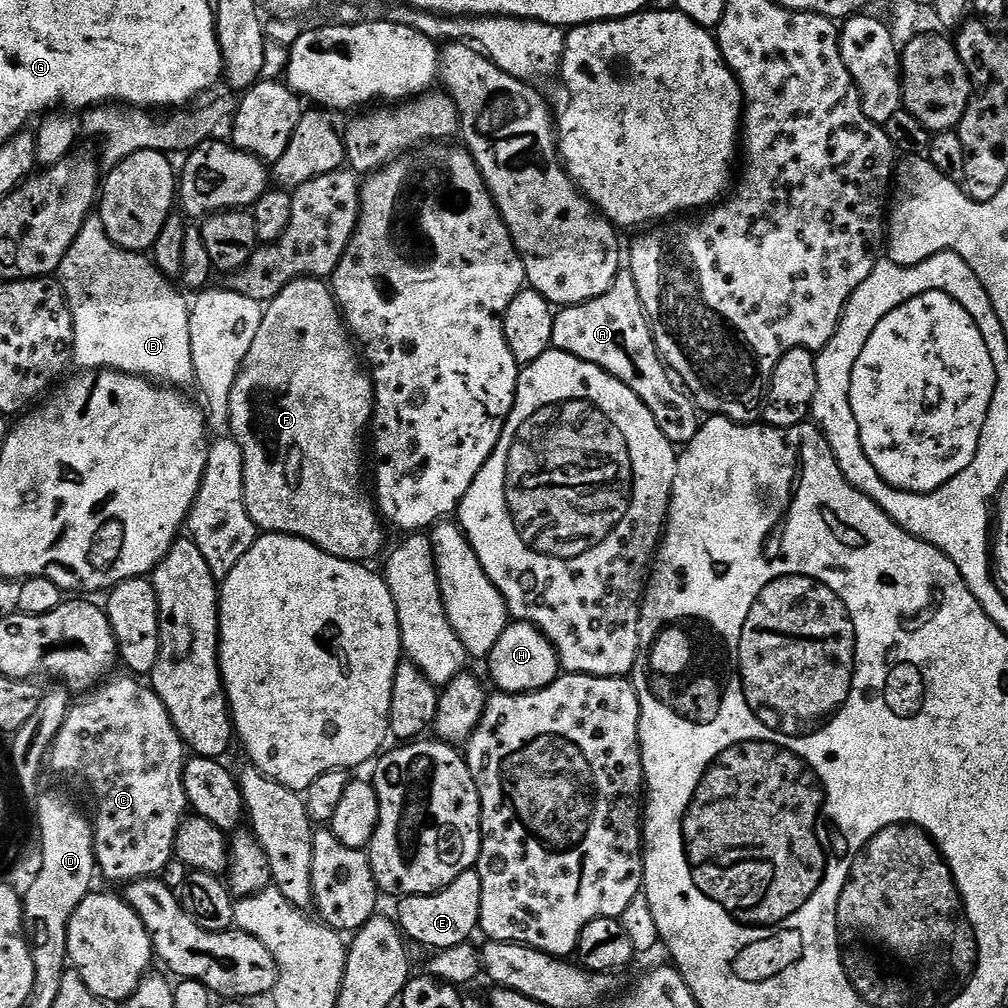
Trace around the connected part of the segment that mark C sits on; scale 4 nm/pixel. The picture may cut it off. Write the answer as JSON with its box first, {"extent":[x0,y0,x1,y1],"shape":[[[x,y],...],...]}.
{"extent":[50,675,189,886],"shape":[[[117,675],[107,682],[91,689],[83,698],[77,699],[68,709],[68,717],[61,728],[55,743],[52,746],[50,755],[50,768],[53,768],[60,776],[69,776],[72,780],[84,784],[86,791],[92,795],[92,804],[96,807],[94,815],[94,831],[96,833],[96,866],[101,877],[113,880],[119,886],[127,886],[133,880],[150,880],[159,877],[160,872],[168,868],[168,863],[173,863],[176,836],[179,833],[181,824],[189,815],[188,799],[186,798],[186,786],[184,785],[184,766],[186,763],[186,745],[184,739],[178,734],[166,706],[162,706],[162,698],[147,683],[133,678],[131,675]]]}

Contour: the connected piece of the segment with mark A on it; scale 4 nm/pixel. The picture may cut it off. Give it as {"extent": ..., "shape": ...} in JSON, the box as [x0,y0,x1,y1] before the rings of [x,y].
{"extent":[552,271,702,446],"shape":[[[621,271],[606,294],[590,302],[561,307],[555,318],[552,335],[555,351],[574,354],[630,386],[656,415],[662,434],[666,434],[673,446],[687,446],[693,440],[700,429],[702,415],[695,402],[680,392],[679,386],[668,377],[668,368],[660,361],[661,349],[656,343],[654,324],[646,311],[644,297],[638,294],[638,282],[634,282],[631,271]]]}

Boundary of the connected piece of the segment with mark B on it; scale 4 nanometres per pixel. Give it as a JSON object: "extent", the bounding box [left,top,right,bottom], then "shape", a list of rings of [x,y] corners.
{"extent":[58,218,195,390],"shape":[[[90,218],[82,226],[82,230],[78,234],[78,238],[74,238],[74,242],[70,246],[70,250],[62,258],[58,279],[64,293],[68,299],[70,306],[70,314],[74,322],[74,342],[72,343],[72,359],[75,367],[80,367],[80,370],[107,370],[109,372],[125,372],[131,376],[145,377],[157,385],[171,386],[177,390],[187,389],[187,384],[190,385],[195,381],[194,374],[194,354],[190,350],[190,307],[189,297],[184,297],[178,289],[175,288],[173,281],[169,277],[164,276],[162,270],[156,265],[156,261],[149,258],[143,252],[128,252],[125,248],[117,246],[106,234],[104,223],[98,218]]]}

